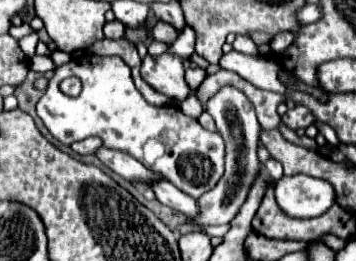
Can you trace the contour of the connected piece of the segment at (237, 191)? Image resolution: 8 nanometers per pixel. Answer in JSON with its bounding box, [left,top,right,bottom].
[194,86,260,226]

